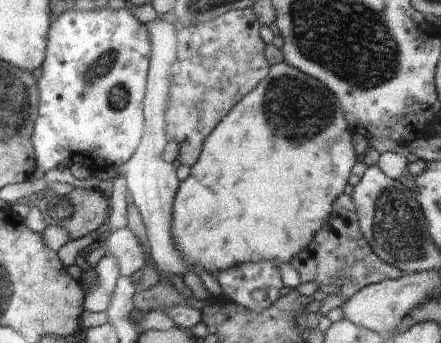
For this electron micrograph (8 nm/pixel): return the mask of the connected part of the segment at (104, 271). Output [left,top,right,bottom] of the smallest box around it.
[86,256,120,311]

